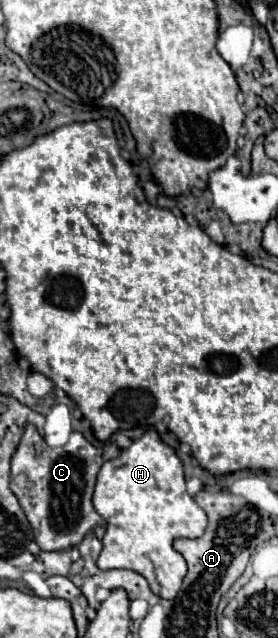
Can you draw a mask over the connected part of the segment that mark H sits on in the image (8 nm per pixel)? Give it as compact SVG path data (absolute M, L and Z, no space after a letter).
M156 430L144 432L142 438L134 440L126 450L120 452L120 456L108 460L102 464L96 488L92 496L94 508L98 514L106 520L106 534L102 538L102 552L98 556L98 568L110 570L110 568L128 568L144 576L152 588L152 592L164 600L176 598L182 580L186 576L186 560L182 554L174 550L176 538L200 538L206 530L208 518L206 512L194 502L194 498L186 492L184 484L184 470L182 462L176 456L176 452L166 446Z

